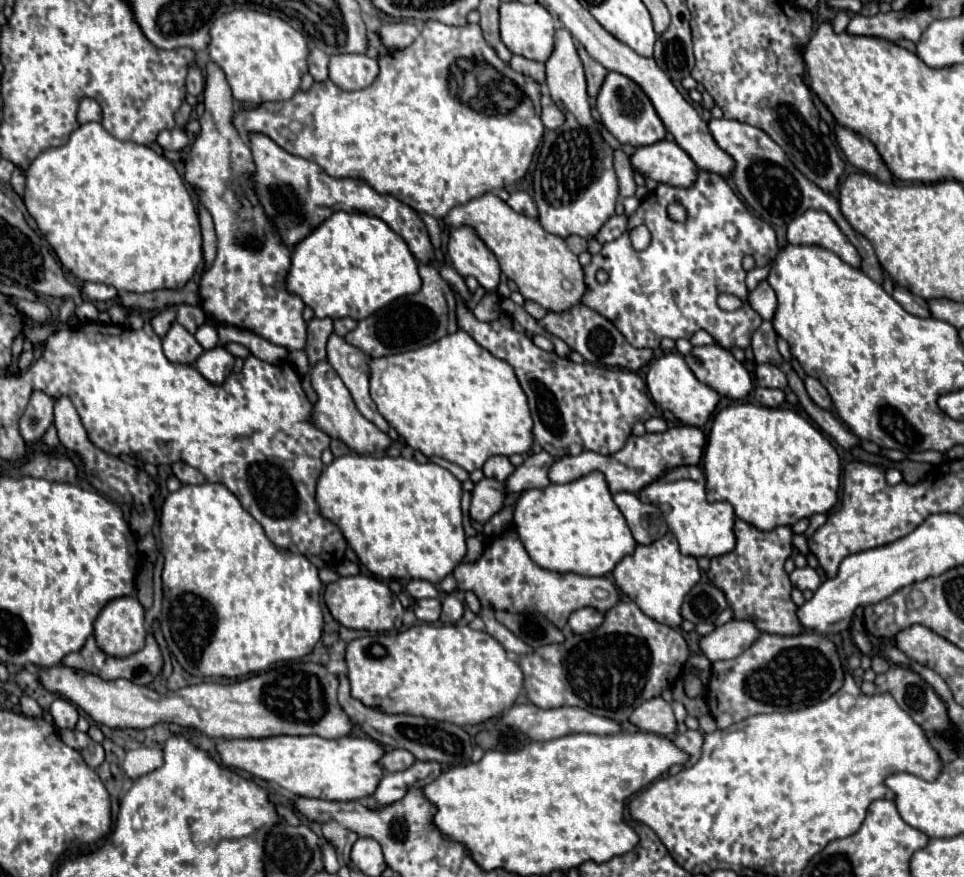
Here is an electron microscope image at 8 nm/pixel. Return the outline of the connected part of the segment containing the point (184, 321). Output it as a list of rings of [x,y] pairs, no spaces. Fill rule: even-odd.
[[[182,304],[176,308],[178,316],[176,316],[176,322],[180,322],[184,328],[188,328],[188,332],[196,332],[196,328],[200,324],[204,324],[206,320],[206,314],[200,306],[188,306],[188,304]]]

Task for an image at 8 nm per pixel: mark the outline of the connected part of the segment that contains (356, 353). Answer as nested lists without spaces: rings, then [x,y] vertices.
[[[332,334],[328,338],[328,362],[350,390],[356,408],[362,412],[362,416],[374,422],[382,432],[388,432],[388,422],[380,416],[368,392],[370,380],[368,358],[358,348],[346,344],[338,334]]]

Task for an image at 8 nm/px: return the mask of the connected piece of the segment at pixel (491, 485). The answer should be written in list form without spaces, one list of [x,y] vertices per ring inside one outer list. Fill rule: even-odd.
[[[482,478],[474,490],[472,490],[472,504],[470,504],[470,516],[484,524],[490,520],[496,512],[502,510],[506,500],[504,492],[504,482],[492,480],[492,478]]]

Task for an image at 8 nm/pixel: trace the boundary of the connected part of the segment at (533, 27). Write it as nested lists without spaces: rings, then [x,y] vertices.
[[[506,2],[500,6],[500,36],[512,54],[520,54],[536,62],[546,62],[554,48],[554,16],[540,2]]]

